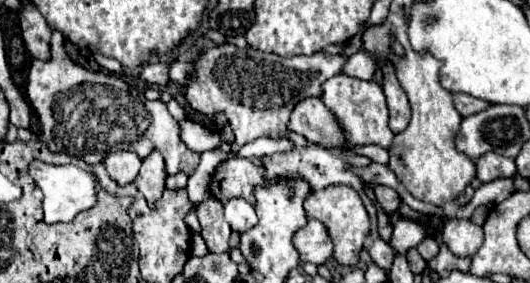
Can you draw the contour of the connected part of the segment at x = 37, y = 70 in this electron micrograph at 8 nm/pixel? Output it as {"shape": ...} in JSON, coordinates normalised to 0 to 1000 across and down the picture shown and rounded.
{"shape":[[[100,110],[96,208],[92,216],[62,208],[58,244],[55,244],[55,279],[51,279],[51,343],[55,343],[58,371],[66,378],[66,392],[74,399],[81,491],[85,491],[85,505],[96,505],[92,527],[126,527],[126,498],[104,498],[104,399],[96,399],[96,385],[104,385],[104,357],[111,357],[111,343],[119,343],[119,329],[134,329],[134,314],[149,314],[149,300],[217,300],[217,286],[209,286],[209,265],[172,258],[172,251],[142,230],[119,173],[119,124],[111,110]]]}

